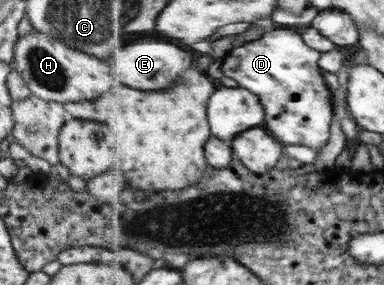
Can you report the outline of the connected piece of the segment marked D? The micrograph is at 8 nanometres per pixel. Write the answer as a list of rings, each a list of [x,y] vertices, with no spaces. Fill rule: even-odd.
[[[278,27],[264,32],[257,40],[246,42],[232,49],[222,61],[222,71],[226,77],[231,77],[241,88],[246,88],[260,96],[264,104],[267,118],[264,128],[273,134],[280,142],[288,145],[305,145],[311,149],[322,149],[330,141],[330,125],[334,117],[334,107],[330,88],[327,86],[323,73],[320,73],[319,61],[322,52],[310,47],[303,38],[300,29],[293,27]]]

